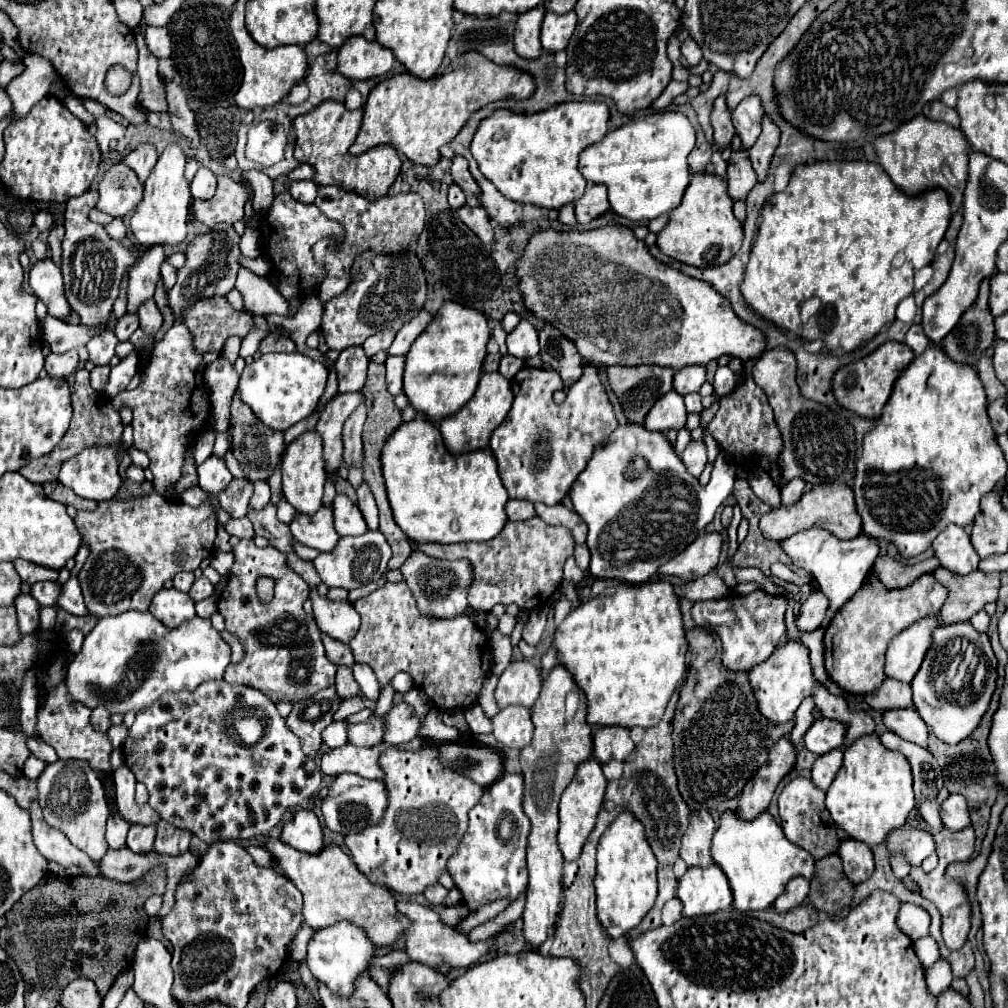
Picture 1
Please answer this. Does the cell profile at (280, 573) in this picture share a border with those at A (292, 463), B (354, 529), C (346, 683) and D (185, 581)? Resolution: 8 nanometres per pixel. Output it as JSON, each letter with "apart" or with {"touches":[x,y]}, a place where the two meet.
{"A":"apart","B":"apart","C":{"touches":[335,675]},"D":"apart"}

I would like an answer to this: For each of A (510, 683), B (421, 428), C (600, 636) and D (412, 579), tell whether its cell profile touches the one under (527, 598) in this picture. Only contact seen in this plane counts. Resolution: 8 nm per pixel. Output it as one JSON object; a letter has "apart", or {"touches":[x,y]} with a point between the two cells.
{"A":"apart","B":{"touches":[459,542]},"C":"apart","D":{"touches":[452,560]}}

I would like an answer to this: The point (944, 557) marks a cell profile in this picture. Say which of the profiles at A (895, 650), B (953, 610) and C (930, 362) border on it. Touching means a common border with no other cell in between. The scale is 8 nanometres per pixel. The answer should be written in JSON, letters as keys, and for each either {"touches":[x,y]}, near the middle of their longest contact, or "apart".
{"A":"apart","B":{"touches":[957,573]},"C":{"touches":[945,529]}}

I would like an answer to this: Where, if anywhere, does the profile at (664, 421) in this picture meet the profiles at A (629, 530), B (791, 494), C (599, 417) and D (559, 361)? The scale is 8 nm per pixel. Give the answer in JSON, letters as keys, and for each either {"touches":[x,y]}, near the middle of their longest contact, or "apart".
{"A":{"touches":[653,430]},"B":"apart","C":"apart","D":"apart"}

